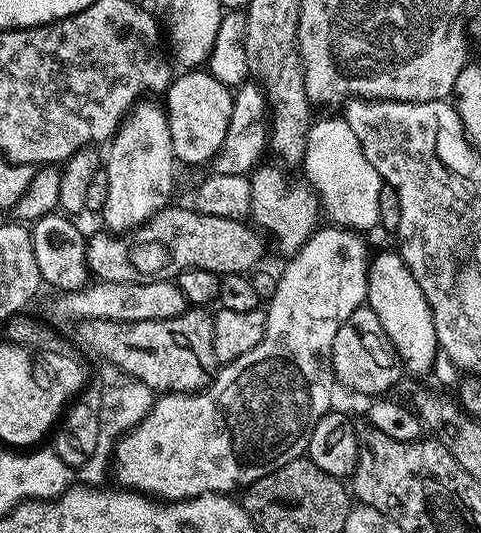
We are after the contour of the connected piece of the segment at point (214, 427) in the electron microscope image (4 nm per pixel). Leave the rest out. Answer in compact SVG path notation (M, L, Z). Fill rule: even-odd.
M325 225L313 232L311 238L291 256L286 262L289 264L276 276L277 288L274 296L267 302L267 310L265 311L263 341L259 341L259 345L255 345L255 349L251 349L251 353L243 353L243 357L235 357L235 361L224 364L214 374L212 382L204 390L192 394L162 394L157 399L159 400L158 403L156 400L150 406L148 413L143 416L140 423L116 440L111 452L111 475L113 471L114 477L117 478L116 486L118 488L140 491L142 495L150 496L158 501L194 499L200 495L216 495L218 493L237 493L249 487L255 481L267 477L267 473L302 458L308 452L309 435L313 431L313 427L334 406L333 387L335 388L335 380L329 354L331 353L331 345L335 341L335 333L339 333L339 325L343 325L343 321L347 321L347 317L351 317L351 313L366 302L365 294L367 293L371 251L365 248L365 243L361 239L364 238L358 232L336 225Z

